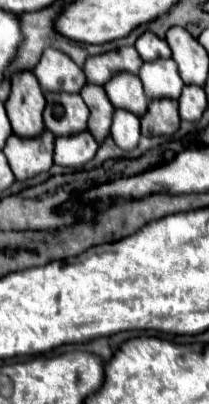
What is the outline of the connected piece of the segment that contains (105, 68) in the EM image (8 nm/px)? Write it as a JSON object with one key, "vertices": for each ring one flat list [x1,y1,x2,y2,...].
{"vertices":[[122,47,116,51,108,51,102,55,92,55,84,63,84,73,88,83,104,85,114,73,118,71,130,71,136,73,142,67,142,59,134,47]]}

